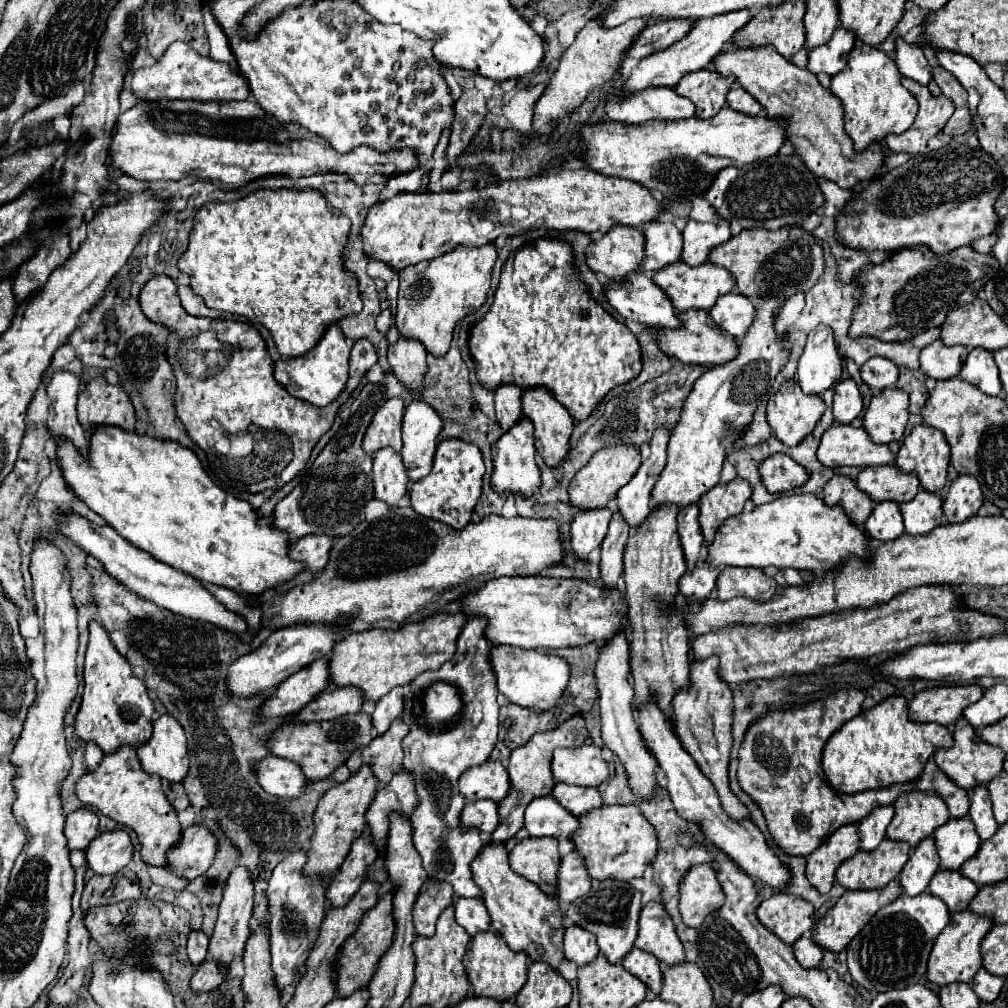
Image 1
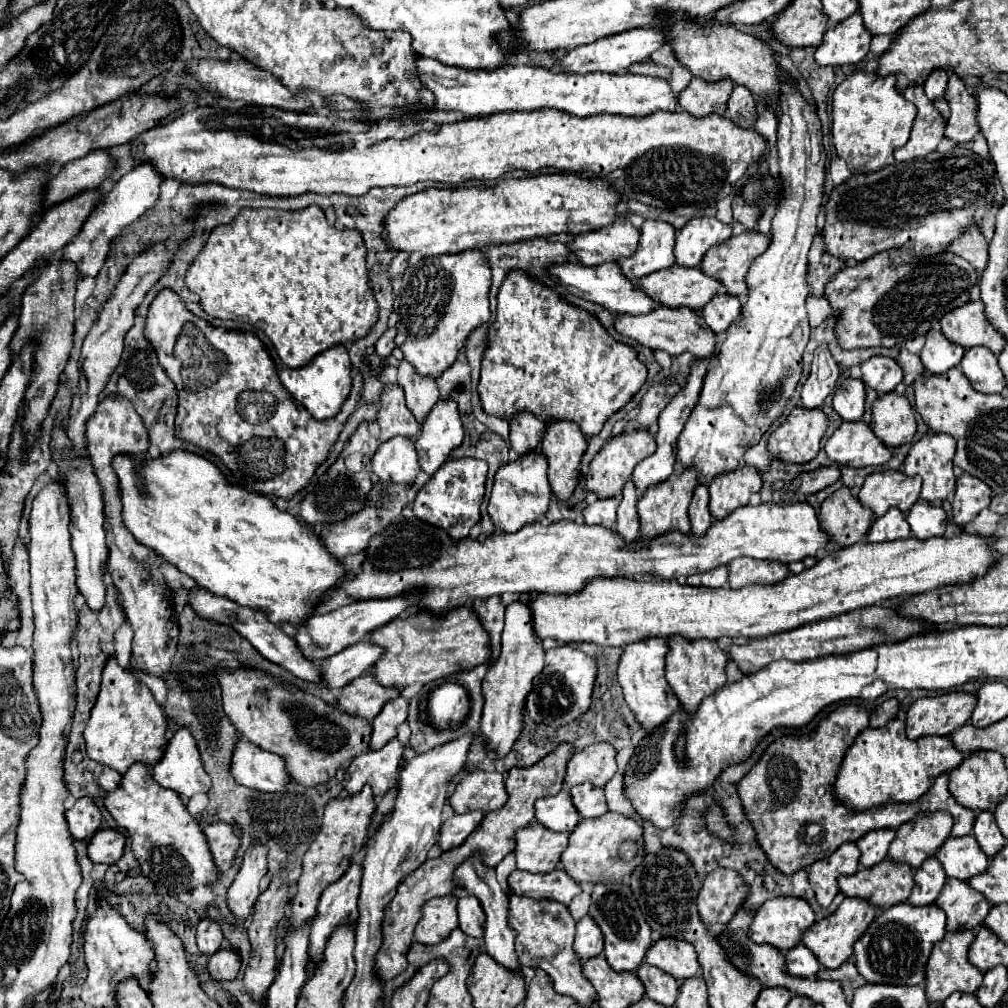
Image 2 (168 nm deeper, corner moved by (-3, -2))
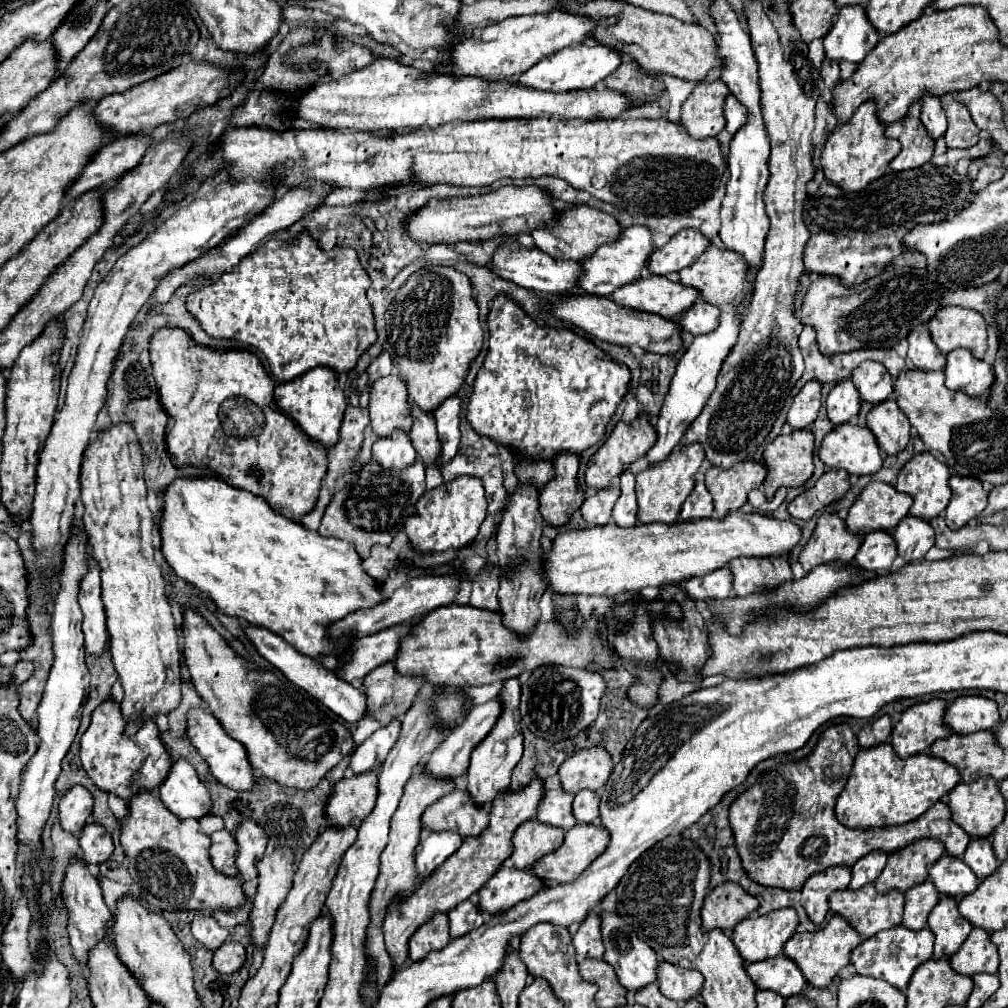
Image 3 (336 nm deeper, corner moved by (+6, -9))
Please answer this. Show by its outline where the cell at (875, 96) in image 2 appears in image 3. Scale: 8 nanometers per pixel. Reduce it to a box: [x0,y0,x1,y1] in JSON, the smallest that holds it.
[820,102,900,192]

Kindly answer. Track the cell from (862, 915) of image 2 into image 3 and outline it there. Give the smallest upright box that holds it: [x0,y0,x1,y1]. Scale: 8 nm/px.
[784,916,862,988]

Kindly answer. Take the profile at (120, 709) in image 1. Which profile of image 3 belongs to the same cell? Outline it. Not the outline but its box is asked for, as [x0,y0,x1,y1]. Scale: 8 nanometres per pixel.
[80,698,172,802]

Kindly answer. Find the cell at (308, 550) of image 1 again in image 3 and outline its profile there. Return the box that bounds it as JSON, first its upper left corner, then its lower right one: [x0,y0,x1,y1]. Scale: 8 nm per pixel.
[318,460,426,558]

